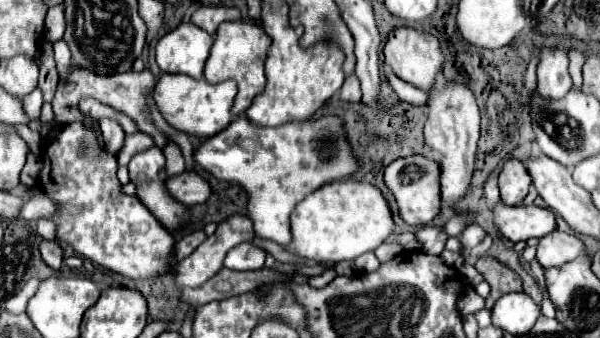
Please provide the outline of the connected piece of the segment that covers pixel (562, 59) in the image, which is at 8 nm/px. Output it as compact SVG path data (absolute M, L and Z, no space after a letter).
M547 47L541 51L541 61L537 67L537 91L543 97L559 99L571 89L571 77L567 65L569 59L565 49Z

